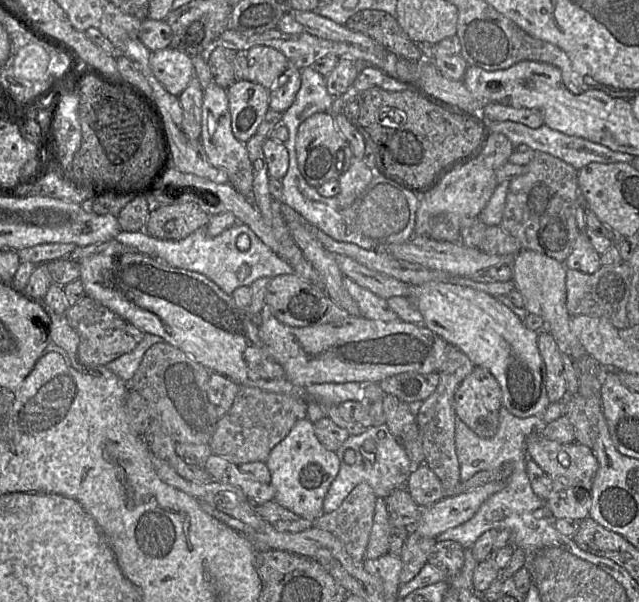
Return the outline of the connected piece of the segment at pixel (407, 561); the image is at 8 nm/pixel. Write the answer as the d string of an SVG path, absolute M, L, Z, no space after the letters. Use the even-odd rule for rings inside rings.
M411 530L402 550L400 585L412 580L428 563L428 557L436 544L436 538L424 537Z

